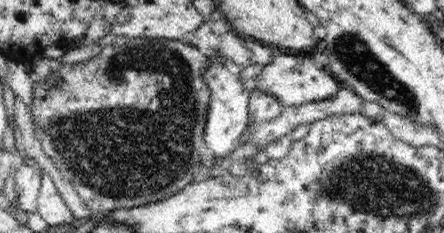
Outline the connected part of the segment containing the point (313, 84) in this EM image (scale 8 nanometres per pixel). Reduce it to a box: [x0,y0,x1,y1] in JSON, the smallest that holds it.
[252,54,343,106]

